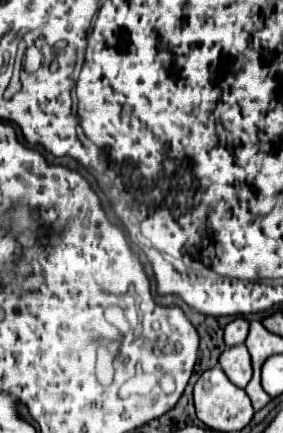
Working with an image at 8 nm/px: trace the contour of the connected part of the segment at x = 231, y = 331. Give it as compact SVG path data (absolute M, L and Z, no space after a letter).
M235 319L231 321L227 327L225 327L225 333L223 333L223 341L225 341L225 347L235 347L235 345L241 345L245 343L247 339L247 331L249 331L249 323L245 319Z

